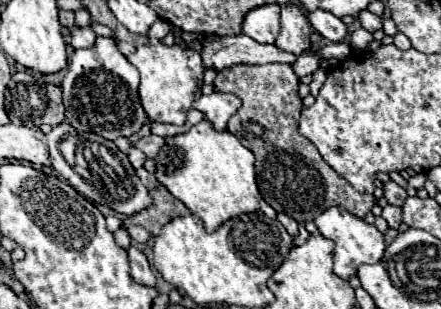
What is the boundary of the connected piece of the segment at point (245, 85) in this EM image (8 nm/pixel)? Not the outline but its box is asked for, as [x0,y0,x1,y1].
[214,65,374,223]

